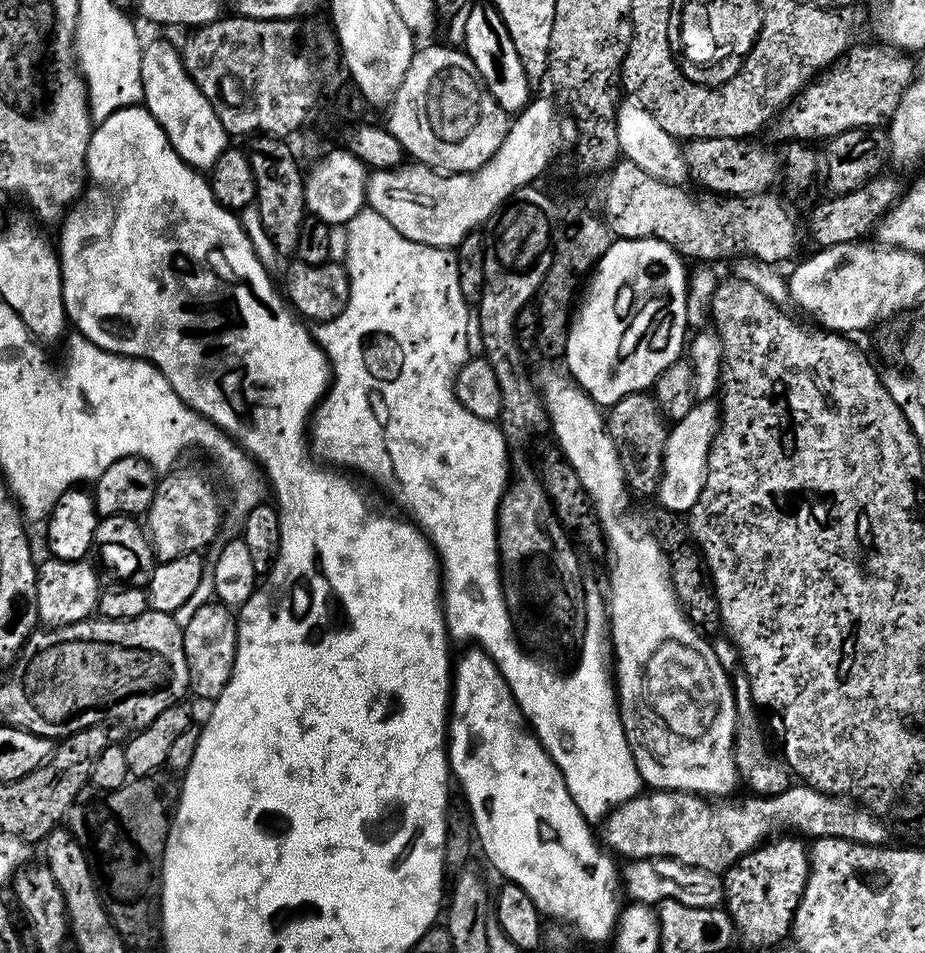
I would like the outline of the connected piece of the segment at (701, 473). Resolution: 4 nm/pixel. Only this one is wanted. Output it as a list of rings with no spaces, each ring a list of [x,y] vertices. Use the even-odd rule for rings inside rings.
[[[711,399],[693,403],[681,420],[671,425],[664,444],[664,469],[660,472],[658,501],[668,512],[691,513],[704,489],[708,473],[708,451],[718,427],[718,408]]]

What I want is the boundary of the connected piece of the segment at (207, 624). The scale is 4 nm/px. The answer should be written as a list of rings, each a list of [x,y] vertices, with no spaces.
[[[211,602],[200,604],[185,619],[182,624],[184,633],[184,649],[186,650],[186,666],[188,667],[188,687],[191,695],[200,700],[215,702],[222,694],[226,682],[234,670],[235,638],[230,629],[234,619],[226,604]]]

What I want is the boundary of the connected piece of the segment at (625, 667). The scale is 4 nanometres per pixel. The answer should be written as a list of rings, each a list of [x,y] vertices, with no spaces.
[[[563,371],[552,372],[545,378],[541,384],[538,384],[538,392],[542,397],[542,407],[548,413],[548,422],[550,425],[551,435],[558,445],[564,457],[567,458],[569,466],[578,474],[580,479],[580,488],[583,495],[590,501],[590,508],[599,520],[599,531],[602,533],[603,543],[608,543],[608,566],[606,564],[606,624],[610,629],[610,652],[616,655],[616,668],[614,664],[614,687],[616,689],[616,698],[620,709],[620,721],[624,727],[624,733],[628,739],[628,745],[632,751],[634,762],[638,766],[638,774],[641,781],[649,789],[659,790],[661,792],[691,792],[694,796],[713,798],[728,798],[732,791],[738,785],[738,773],[736,770],[736,703],[734,702],[733,681],[730,682],[730,673],[723,662],[720,661],[719,651],[715,647],[708,645],[709,637],[695,628],[689,620],[683,608],[680,607],[678,598],[672,589],[672,570],[668,567],[668,558],[661,541],[651,532],[650,529],[644,528],[639,524],[638,517],[632,517],[628,513],[628,496],[630,489],[628,483],[624,480],[624,467],[620,465],[620,459],[616,453],[616,447],[612,441],[612,435],[606,427],[605,417],[602,415],[601,405],[595,400],[589,398],[588,393],[575,383],[571,376]]]

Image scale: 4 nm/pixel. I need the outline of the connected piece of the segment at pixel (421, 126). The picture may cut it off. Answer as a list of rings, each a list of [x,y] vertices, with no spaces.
[[[434,43],[415,49],[412,65],[386,108],[386,127],[413,161],[445,173],[476,172],[506,138],[510,116],[498,106],[467,52]]]

